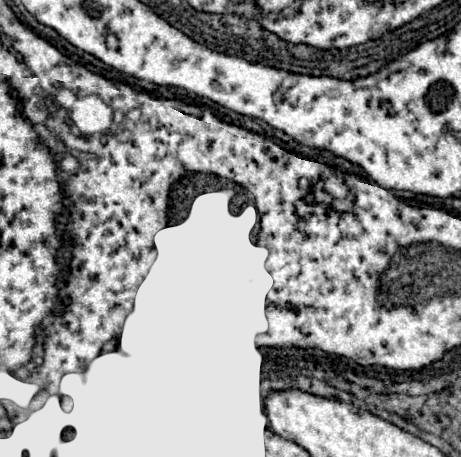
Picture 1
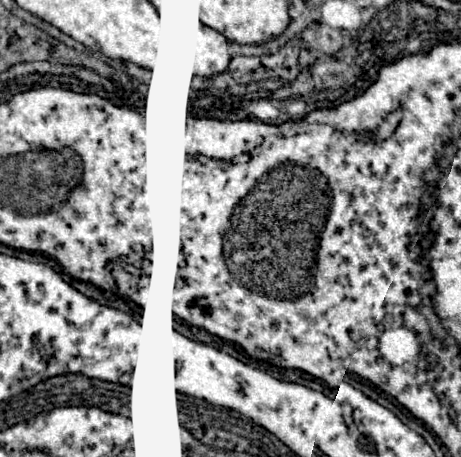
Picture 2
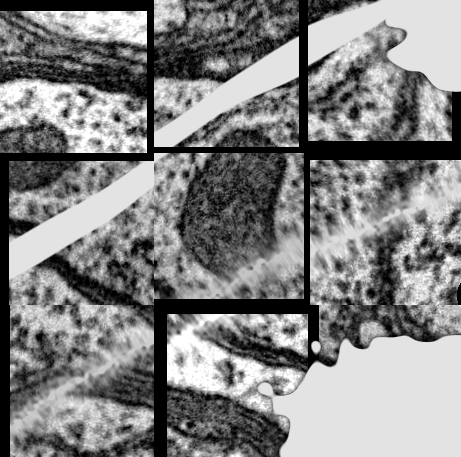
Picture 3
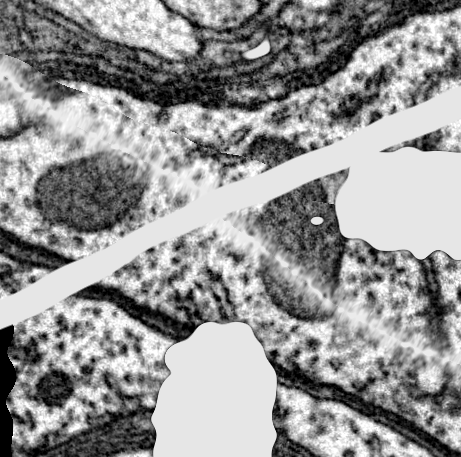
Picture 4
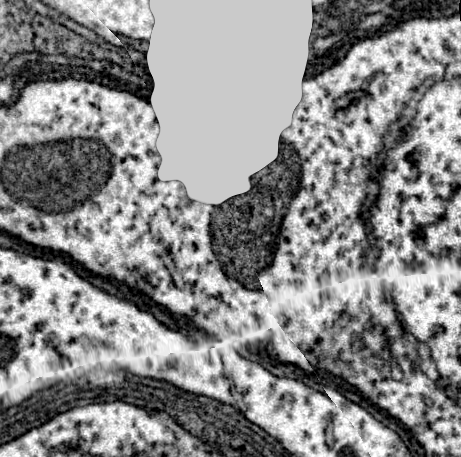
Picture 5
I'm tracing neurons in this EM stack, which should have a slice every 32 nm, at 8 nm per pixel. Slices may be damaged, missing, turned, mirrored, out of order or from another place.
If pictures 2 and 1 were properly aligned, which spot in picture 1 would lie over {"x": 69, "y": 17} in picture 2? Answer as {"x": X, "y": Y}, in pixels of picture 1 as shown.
{"x": 393, "y": 443}

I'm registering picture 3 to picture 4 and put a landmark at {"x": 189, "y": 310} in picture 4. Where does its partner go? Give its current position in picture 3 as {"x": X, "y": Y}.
{"x": 124, "y": 278}

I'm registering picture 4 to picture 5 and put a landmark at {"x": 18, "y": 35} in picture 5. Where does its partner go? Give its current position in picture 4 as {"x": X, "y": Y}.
{"x": 4, "y": 31}

